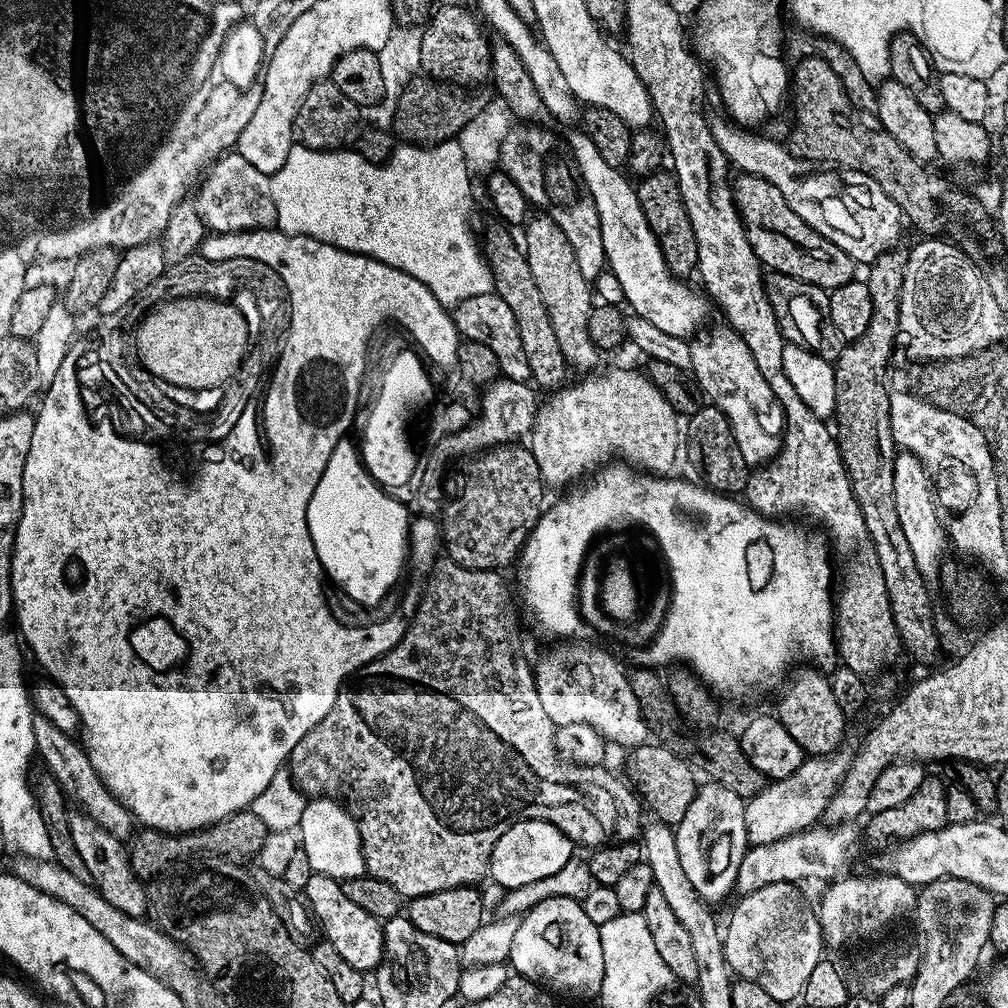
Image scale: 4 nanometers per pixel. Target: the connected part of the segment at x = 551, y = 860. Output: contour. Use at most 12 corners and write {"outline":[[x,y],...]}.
{"outline":[[517,820],[492,851],[504,890],[556,874],[572,840],[545,820]]}

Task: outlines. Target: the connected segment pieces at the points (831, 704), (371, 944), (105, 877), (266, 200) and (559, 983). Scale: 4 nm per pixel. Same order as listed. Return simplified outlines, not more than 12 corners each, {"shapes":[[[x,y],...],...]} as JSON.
{"shapes":[[[791,673],[774,715],[809,757],[841,751],[831,679]],[[312,875],[303,899],[328,940],[368,974],[384,958],[384,926]],[[79,810],[70,834],[90,883],[122,914],[148,911],[125,845]],[[235,150],[194,196],[209,233],[276,228],[269,173]],[[579,899],[519,919],[515,975],[599,997],[599,927]]]}

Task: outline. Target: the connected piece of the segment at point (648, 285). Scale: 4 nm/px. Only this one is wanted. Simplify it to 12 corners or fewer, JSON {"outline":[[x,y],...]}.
{"outline":[[576,130],[566,143],[598,206],[627,307],[691,337],[710,309],[670,274],[633,181]]}

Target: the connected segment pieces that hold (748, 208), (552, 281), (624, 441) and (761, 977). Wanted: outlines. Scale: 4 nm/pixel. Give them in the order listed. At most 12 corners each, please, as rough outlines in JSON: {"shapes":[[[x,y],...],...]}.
{"shapes":[[[737,175],[736,207],[765,269],[831,290],[857,261],[778,186]],[[551,215],[522,251],[569,369],[592,370],[593,285]],[[588,374],[536,410],[545,485],[629,452],[668,474],[678,413],[651,376]],[[792,882],[743,893],[725,962],[774,998],[801,995],[826,952]]]}

